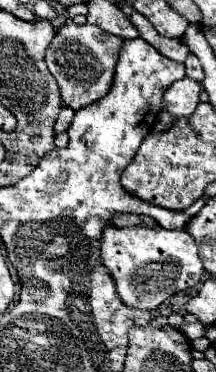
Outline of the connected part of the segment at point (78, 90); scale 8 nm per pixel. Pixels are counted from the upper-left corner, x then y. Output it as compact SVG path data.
M66 21L56 31L56 37L52 39L46 51L46 65L60 85L62 101L66 107L72 107L74 111L78 111L84 105L98 101L110 91L114 83L114 67L116 67L122 43L124 41L120 37L110 35L100 27L88 25L88 23L74 25L72 21Z

